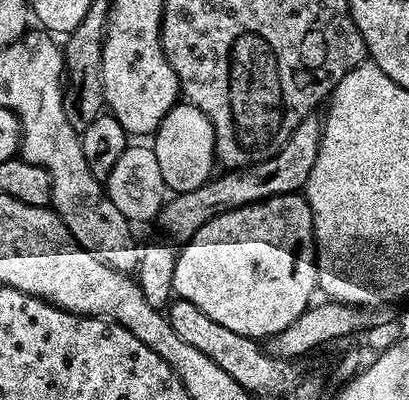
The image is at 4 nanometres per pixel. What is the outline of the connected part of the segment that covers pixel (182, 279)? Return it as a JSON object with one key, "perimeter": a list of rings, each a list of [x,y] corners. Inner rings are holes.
{"perimeter":[[[303,193],[279,194],[225,214],[214,216],[188,242],[179,247],[172,288],[176,298],[185,298],[202,308],[210,320],[247,338],[267,340],[302,316],[318,290],[316,237],[312,209]]]}

